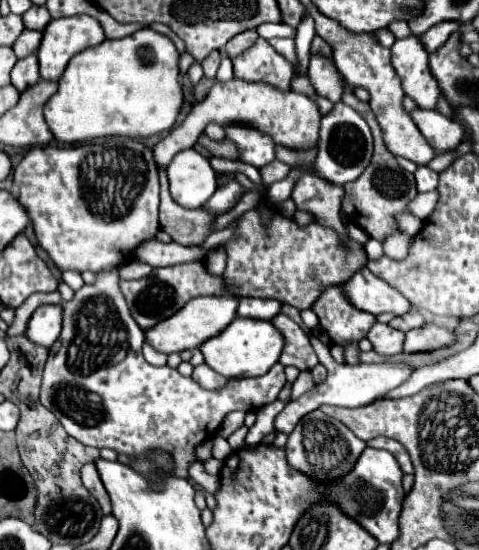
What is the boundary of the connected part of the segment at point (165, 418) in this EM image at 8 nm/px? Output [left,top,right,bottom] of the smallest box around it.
[41,268,285,478]

